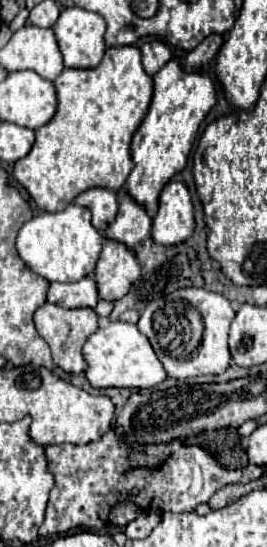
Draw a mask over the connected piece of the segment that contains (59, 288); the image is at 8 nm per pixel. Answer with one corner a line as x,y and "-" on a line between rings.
83,277
77,283
51,283
47,301
65,309
95,307
99,301
97,283
93,281
93,277

